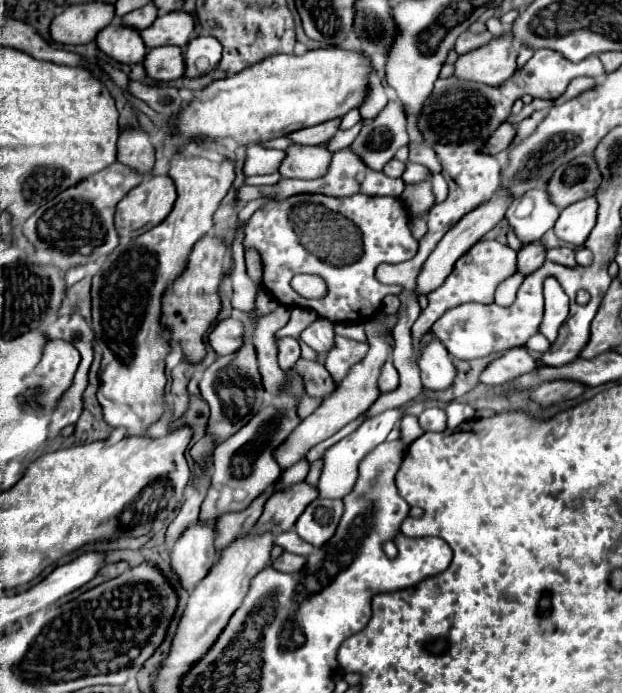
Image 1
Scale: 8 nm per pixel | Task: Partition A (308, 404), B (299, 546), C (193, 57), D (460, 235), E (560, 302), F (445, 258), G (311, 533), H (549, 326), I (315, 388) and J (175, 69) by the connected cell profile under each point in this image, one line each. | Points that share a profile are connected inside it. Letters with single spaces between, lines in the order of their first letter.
A
B
C
D F
E H
G
I
J

